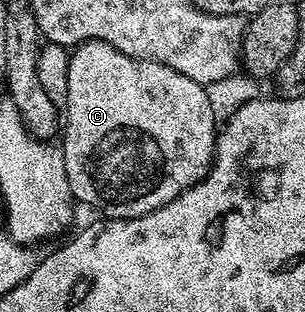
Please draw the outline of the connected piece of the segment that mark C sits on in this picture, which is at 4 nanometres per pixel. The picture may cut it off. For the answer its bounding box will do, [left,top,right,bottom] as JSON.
[61,42,217,220]

